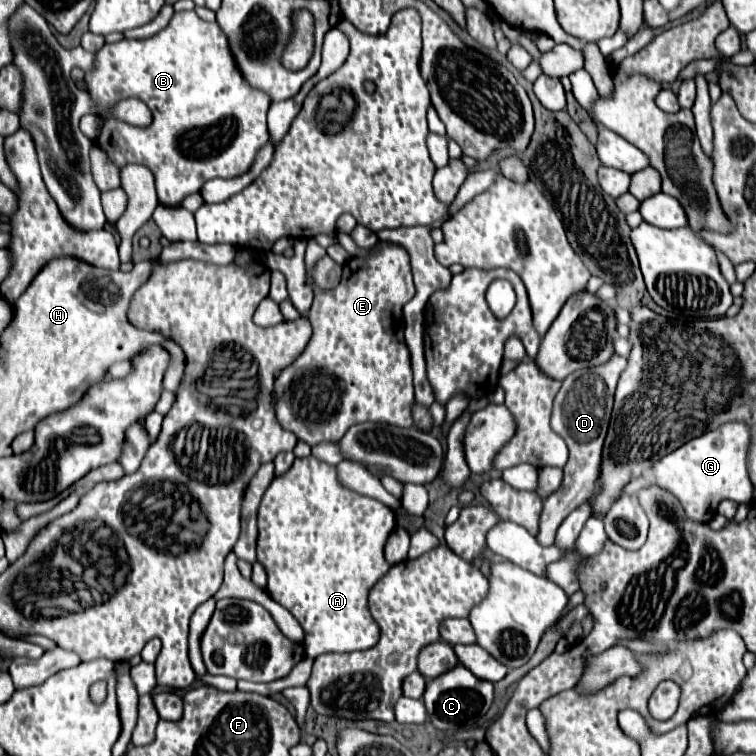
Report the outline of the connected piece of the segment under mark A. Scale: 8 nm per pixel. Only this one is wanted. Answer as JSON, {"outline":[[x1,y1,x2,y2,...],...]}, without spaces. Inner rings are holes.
{"outline":[[309,455,305,459,295,459,293,467,285,475,273,479,261,499,257,525,257,561,267,561,267,591,301,623,305,631,303,645,307,657,315,659,321,653,343,653,373,647,379,641,379,627,369,615,367,595,389,571,389,563,383,557,383,545,395,527,395,513,373,497,357,495,341,487,335,467],[271,555,279,555,279,559,269,561]]}

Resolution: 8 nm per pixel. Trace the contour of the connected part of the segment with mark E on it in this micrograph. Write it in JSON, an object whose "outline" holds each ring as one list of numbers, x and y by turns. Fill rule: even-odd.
{"outline":[[379,241,365,257,351,257,343,265,341,283,325,293,317,293,309,309,313,337,305,351,289,367,281,369,275,377,275,417,283,429,295,433,299,441,317,445,323,441,339,441,343,433,357,423,377,421,397,427,413,427,413,375,409,351,403,339,403,305,413,299,415,287,411,277,409,255,401,245],[335,387,339,405,335,413]]}

